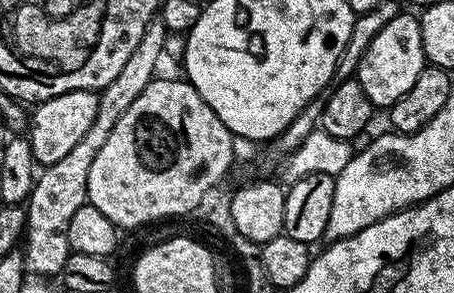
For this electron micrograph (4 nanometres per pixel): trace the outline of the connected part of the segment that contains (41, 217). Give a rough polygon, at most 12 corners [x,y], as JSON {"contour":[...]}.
{"contour":[[152,18],[104,90],[97,116],[27,207],[28,275],[62,275],[69,220],[117,120],[157,77],[168,33]]}

